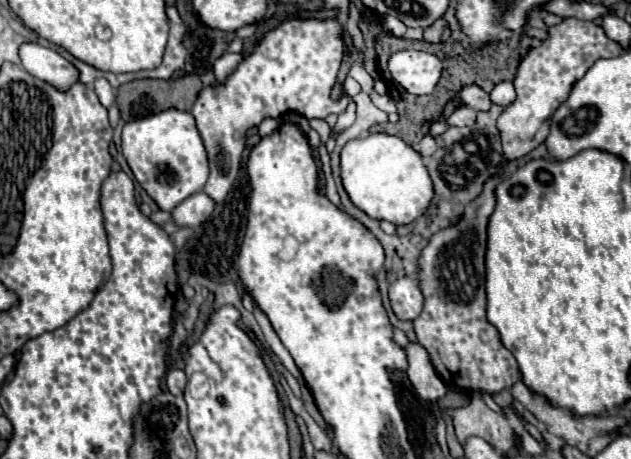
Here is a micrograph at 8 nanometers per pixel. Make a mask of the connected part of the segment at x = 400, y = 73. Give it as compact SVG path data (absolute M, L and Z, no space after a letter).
M404 50L390 56L388 68L392 78L410 94L432 94L440 80L442 62L428 52Z

